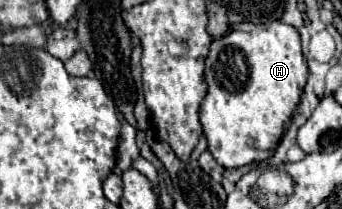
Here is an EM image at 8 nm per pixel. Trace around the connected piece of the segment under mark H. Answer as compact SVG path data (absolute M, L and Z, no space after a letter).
M273 21L273 29L267 29L267 25L237 23L229 31L232 38L228 43L225 37L211 43L205 61L205 81L209 89L201 103L199 117L209 153L221 167L237 169L273 155L283 133L291 127L309 69L301 53L299 33L291 25Z

